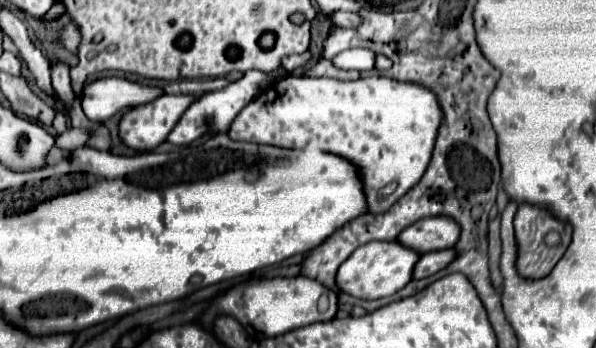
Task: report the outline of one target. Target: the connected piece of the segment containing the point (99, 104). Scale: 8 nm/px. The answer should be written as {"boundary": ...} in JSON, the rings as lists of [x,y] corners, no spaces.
{"boundary":[[[106,76],[84,86],[82,108],[92,122],[106,122],[114,114],[126,108],[152,102],[164,92],[156,86],[144,86],[118,76]]]}

